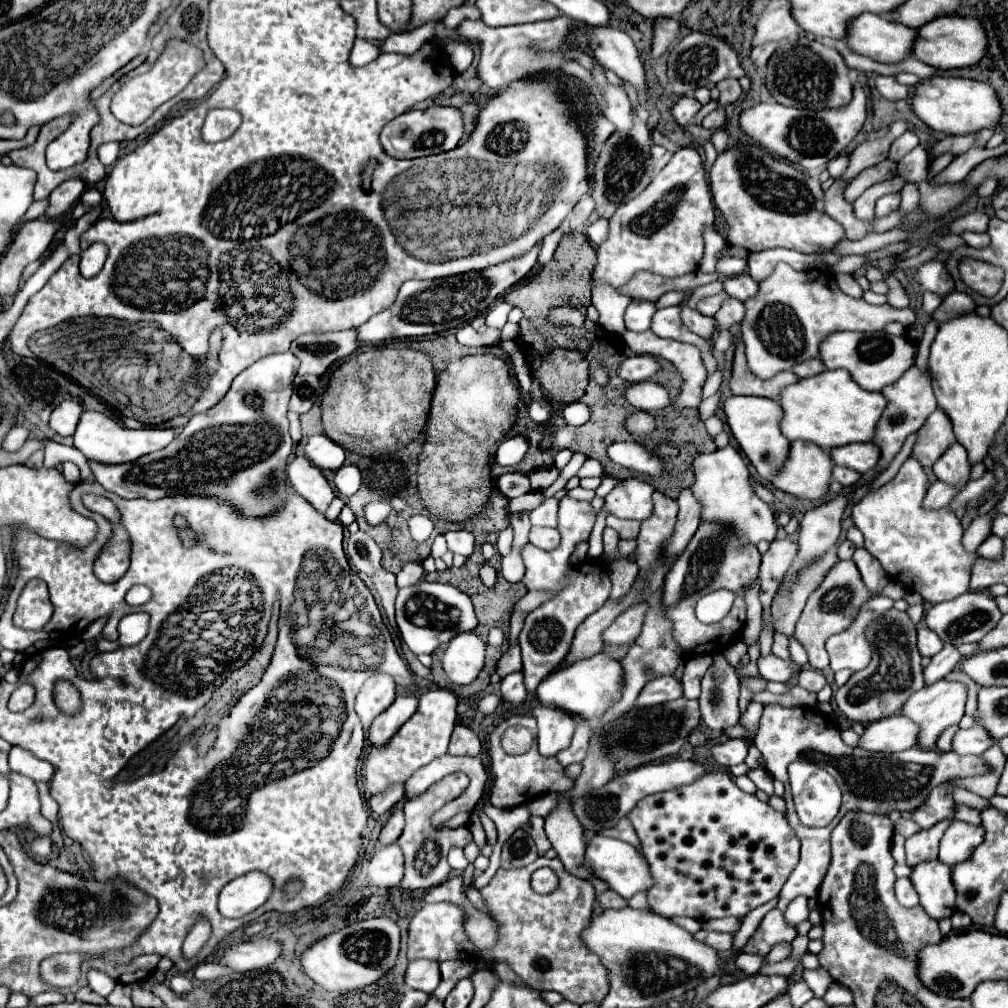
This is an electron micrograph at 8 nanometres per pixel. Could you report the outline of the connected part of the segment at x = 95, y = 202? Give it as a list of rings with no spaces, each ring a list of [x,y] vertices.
[[[86,189],[84,195],[80,197],[80,201],[74,205],[74,211],[70,213],[70,217],[78,219],[78,217],[82,217],[86,211],[90,211],[92,207],[98,207],[98,205],[102,205],[102,193],[96,191],[96,189]]]

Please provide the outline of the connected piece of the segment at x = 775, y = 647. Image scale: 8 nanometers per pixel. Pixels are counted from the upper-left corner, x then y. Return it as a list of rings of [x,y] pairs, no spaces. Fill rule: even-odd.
[[[775,632],[773,637],[772,653],[782,659],[790,659],[788,649],[789,639],[780,633]]]

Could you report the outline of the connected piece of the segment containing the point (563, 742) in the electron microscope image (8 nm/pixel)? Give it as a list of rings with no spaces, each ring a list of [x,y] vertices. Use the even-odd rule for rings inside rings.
[[[538,705],[532,713],[538,719],[540,753],[544,757],[554,757],[560,749],[566,749],[576,729],[576,717],[546,705]]]

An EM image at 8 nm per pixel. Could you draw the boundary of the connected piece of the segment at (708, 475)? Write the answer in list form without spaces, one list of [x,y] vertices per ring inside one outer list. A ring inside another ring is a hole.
[[[726,445],[710,455],[700,455],[694,461],[696,481],[690,487],[696,499],[702,503],[702,519],[704,521],[720,521],[738,533],[740,541],[758,543],[758,541],[774,541],[776,539],[776,523],[774,513],[768,503],[764,503],[750,487],[748,465],[736,447]]]

